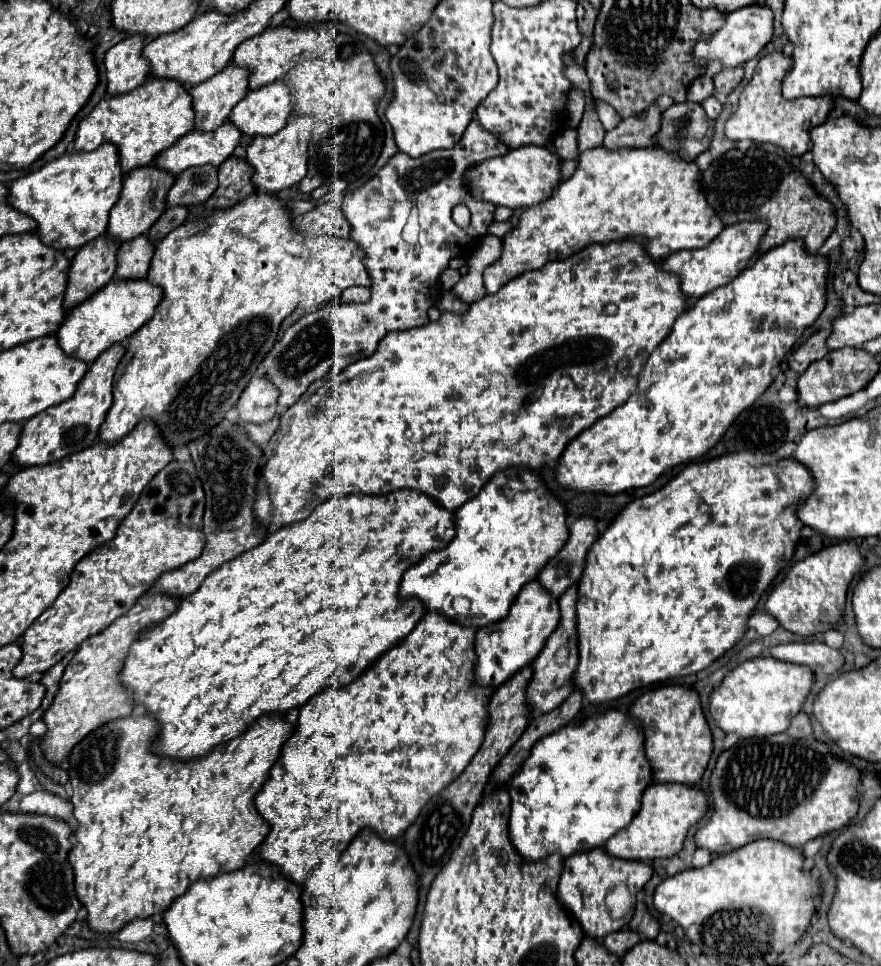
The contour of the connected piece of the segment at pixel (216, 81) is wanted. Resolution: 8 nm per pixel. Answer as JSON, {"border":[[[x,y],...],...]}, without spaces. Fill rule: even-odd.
{"border":[[[229,64],[223,72],[219,72],[213,78],[209,78],[209,80],[193,86],[189,90],[189,94],[193,98],[195,130],[199,130],[199,132],[213,132],[213,130],[217,130],[227,120],[227,116],[233,110],[233,106],[245,98],[247,90],[249,90],[247,88],[247,72],[243,72],[235,64]]]}

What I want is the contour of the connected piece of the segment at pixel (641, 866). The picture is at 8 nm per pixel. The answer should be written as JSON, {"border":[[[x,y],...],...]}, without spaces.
{"border":[[[597,848],[597,850],[589,850],[589,852],[581,852],[581,854],[569,856],[565,860],[561,882],[559,882],[559,888],[557,888],[557,896],[559,896],[561,904],[569,910],[569,914],[579,922],[579,926],[585,932],[585,936],[595,938],[595,940],[603,940],[607,934],[625,928],[627,922],[629,922],[629,918],[613,920],[609,916],[607,906],[605,906],[607,892],[615,884],[623,882],[623,884],[627,884],[631,896],[635,898],[637,892],[643,890],[643,886],[649,882],[651,874],[653,874],[653,868],[649,864],[645,864],[645,862],[613,860],[613,856],[603,852],[603,848]]]}

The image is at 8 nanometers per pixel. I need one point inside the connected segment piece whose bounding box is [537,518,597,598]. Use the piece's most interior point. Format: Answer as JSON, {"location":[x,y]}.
{"location":[564,571]}

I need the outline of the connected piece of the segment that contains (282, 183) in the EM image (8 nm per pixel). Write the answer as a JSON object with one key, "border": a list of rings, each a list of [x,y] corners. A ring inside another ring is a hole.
{"border":[[[289,116],[285,128],[281,128],[275,136],[255,138],[247,148],[247,162],[253,166],[251,182],[257,190],[265,194],[277,194],[285,188],[299,184],[299,180],[307,174],[307,144],[311,140],[313,118],[311,116]]]}

